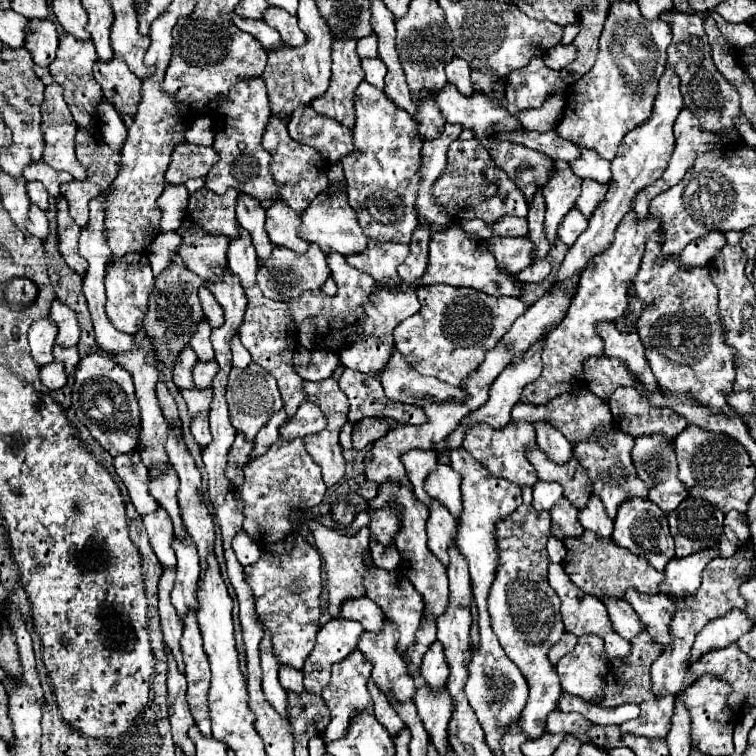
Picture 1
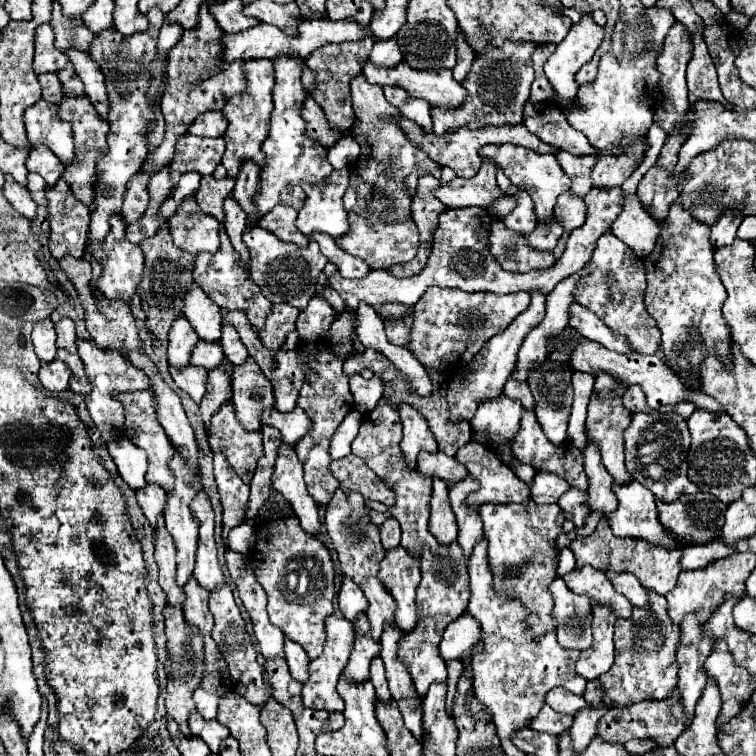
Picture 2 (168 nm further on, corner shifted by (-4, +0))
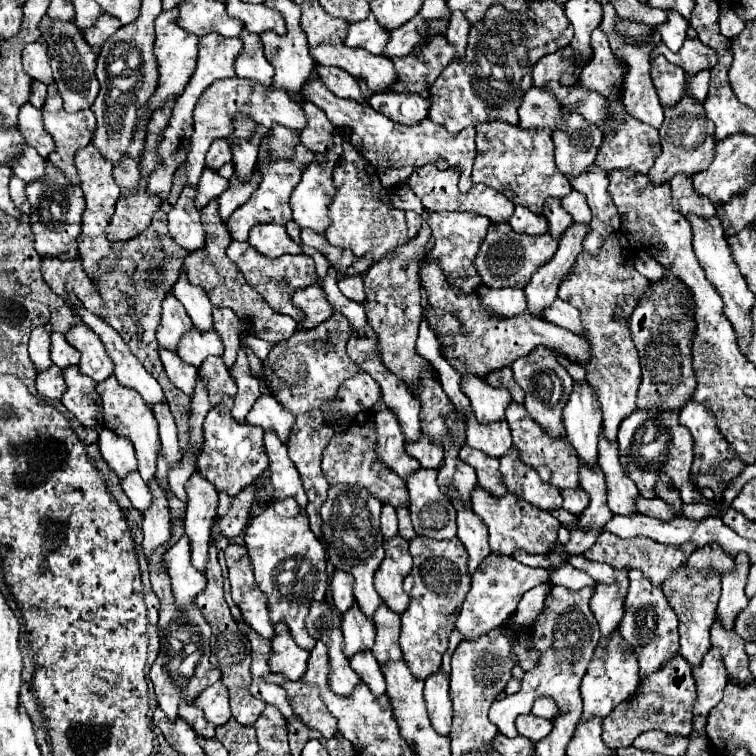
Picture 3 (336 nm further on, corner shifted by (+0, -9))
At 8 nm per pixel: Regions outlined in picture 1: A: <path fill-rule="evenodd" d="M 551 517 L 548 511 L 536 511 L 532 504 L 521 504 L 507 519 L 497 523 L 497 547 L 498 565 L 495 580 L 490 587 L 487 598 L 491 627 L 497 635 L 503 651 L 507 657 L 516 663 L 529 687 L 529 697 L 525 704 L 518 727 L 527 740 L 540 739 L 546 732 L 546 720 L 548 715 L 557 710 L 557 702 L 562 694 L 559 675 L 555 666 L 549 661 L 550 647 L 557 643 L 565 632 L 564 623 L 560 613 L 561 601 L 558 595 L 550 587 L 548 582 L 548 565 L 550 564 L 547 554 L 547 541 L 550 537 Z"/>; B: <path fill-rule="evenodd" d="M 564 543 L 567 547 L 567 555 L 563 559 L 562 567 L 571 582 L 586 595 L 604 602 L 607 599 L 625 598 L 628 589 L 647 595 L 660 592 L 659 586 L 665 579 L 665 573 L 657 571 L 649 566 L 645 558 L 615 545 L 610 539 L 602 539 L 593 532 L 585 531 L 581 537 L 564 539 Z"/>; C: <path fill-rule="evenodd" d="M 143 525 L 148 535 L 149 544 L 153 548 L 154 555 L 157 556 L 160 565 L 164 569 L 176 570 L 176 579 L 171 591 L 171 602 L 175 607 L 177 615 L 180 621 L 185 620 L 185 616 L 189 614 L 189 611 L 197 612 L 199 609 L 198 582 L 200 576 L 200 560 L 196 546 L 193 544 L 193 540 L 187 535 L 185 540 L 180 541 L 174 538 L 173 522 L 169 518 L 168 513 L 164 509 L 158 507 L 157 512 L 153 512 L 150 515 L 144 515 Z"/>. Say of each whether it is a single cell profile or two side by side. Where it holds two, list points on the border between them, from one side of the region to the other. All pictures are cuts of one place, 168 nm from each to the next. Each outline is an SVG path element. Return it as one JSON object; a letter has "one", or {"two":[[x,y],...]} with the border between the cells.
{"A":"one","B":"one","C":{"two":[[174,538],[172,548],[175,555],[176,569]]}}

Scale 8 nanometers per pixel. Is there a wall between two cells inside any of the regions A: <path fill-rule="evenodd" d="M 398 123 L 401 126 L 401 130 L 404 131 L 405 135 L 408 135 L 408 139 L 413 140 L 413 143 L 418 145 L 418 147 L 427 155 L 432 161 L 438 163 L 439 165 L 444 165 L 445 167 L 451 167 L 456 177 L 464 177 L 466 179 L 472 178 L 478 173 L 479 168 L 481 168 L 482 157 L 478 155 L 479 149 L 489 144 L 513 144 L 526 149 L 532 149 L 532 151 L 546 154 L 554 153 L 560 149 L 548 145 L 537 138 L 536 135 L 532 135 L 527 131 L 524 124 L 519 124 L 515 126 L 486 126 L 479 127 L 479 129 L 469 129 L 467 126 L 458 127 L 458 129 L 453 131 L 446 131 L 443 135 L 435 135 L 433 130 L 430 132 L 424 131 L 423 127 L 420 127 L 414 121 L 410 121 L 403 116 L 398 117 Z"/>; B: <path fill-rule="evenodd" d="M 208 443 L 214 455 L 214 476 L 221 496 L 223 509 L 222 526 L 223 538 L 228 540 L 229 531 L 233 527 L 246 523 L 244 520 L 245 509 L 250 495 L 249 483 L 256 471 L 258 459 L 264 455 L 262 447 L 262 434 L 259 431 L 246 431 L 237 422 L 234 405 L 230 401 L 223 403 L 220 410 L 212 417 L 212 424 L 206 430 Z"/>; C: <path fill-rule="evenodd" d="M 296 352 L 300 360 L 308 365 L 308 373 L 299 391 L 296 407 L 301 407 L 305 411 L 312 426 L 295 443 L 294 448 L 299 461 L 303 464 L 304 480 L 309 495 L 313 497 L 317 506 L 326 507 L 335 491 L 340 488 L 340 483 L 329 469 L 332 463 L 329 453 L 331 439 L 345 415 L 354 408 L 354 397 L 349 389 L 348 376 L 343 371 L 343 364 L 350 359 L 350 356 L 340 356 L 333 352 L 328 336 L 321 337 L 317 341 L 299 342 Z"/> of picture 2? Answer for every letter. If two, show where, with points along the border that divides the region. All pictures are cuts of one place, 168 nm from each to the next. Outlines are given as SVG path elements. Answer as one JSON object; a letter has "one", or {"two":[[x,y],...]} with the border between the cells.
{"A":"one","B":{"two":[[213,452],[219,450],[232,470],[247,486]]},"C":"one"}

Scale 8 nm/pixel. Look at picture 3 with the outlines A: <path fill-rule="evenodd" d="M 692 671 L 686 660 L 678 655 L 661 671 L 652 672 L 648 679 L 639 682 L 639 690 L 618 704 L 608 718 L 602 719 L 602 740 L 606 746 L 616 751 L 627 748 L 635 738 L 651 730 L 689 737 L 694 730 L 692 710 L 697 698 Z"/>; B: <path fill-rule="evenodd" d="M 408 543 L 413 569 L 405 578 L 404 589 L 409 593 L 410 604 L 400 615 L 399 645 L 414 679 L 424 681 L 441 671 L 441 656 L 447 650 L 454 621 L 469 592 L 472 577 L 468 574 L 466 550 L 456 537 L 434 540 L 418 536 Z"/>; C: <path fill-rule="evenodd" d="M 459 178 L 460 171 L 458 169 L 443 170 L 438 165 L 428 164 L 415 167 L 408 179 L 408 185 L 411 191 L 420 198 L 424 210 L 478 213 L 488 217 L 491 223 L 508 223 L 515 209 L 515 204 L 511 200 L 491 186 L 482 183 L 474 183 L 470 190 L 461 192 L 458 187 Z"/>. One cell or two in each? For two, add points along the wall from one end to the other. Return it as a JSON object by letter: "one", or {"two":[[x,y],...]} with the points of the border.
{"A":"one","B":"one","C":"one"}

